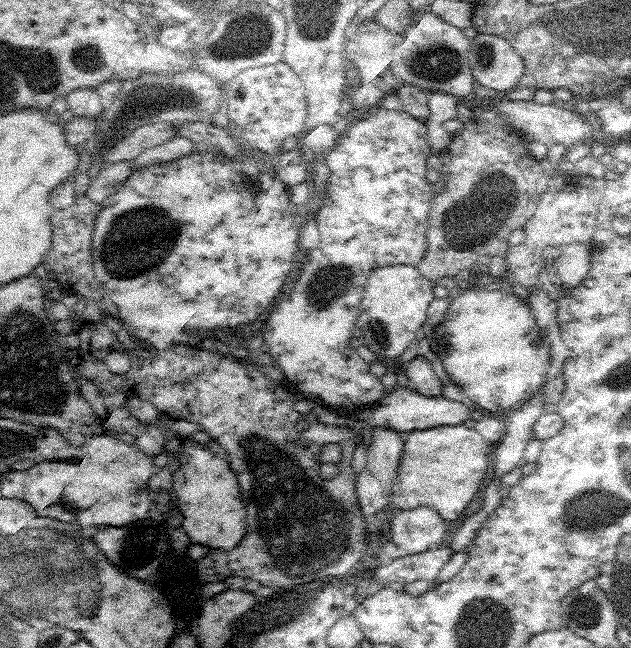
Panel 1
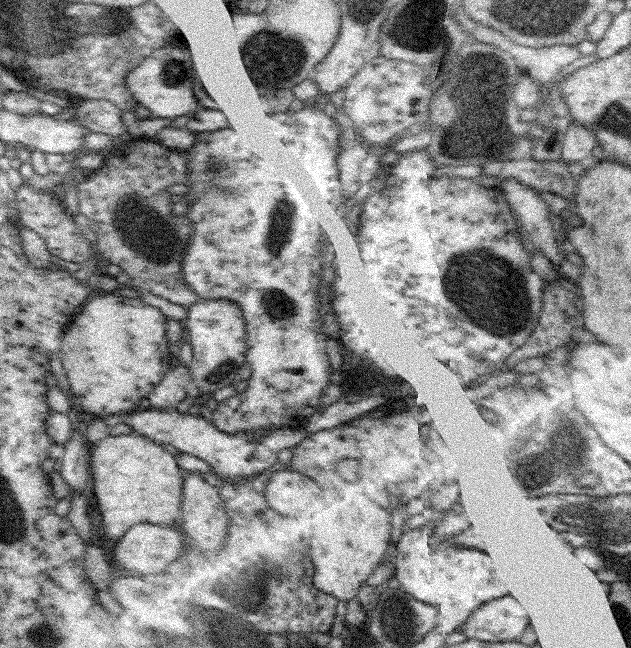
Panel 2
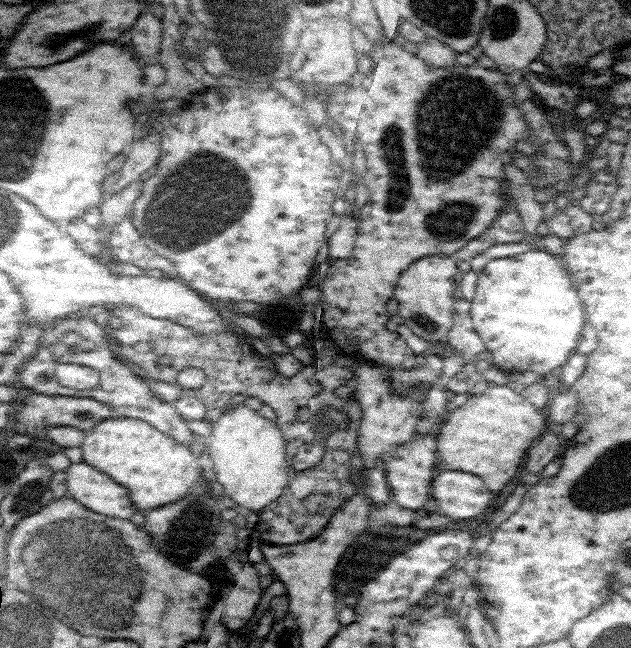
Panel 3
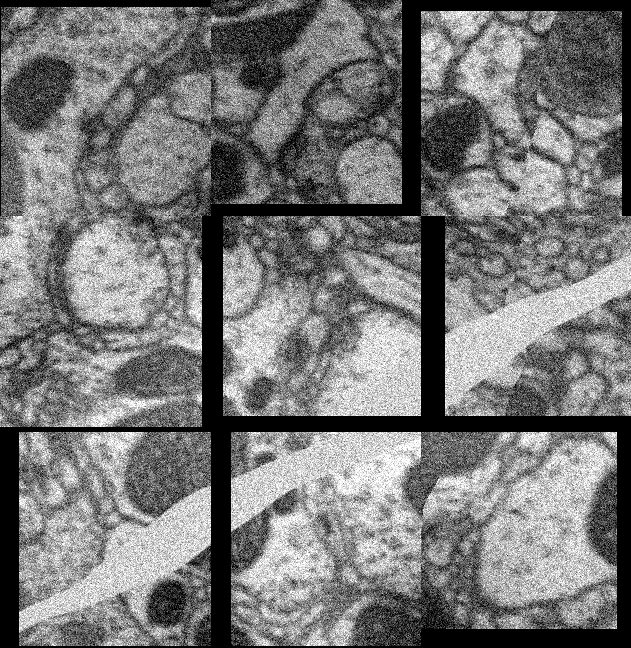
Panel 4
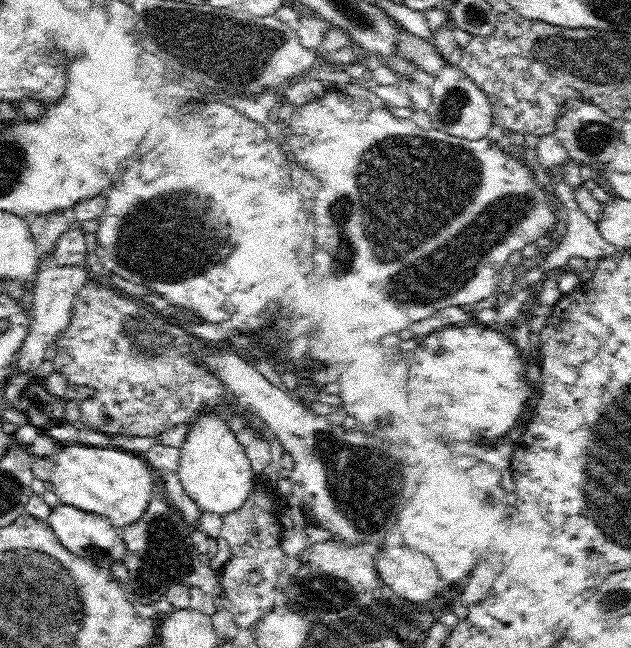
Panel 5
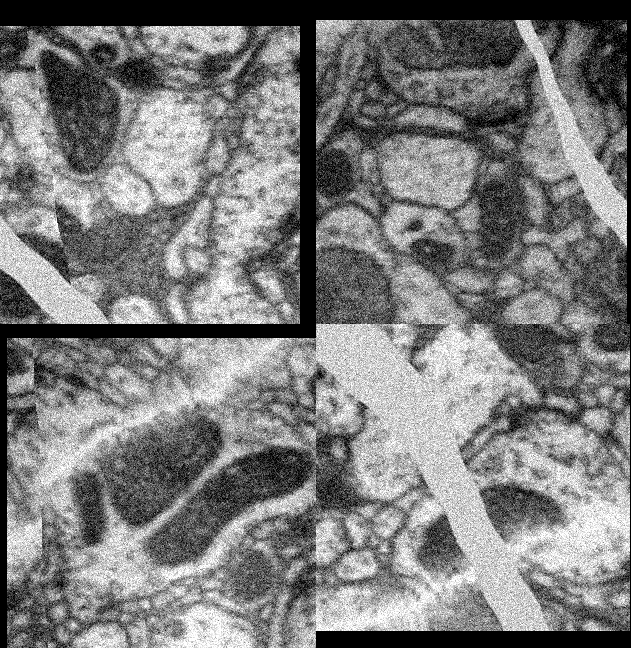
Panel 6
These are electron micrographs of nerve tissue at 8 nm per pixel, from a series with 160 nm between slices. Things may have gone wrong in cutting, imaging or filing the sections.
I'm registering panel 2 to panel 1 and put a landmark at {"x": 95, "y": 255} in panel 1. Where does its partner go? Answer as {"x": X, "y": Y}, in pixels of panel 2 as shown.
{"x": 525, "y": 319}

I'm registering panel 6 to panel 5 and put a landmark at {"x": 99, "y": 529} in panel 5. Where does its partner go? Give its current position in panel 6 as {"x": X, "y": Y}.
{"x": 423, "y": 229}

